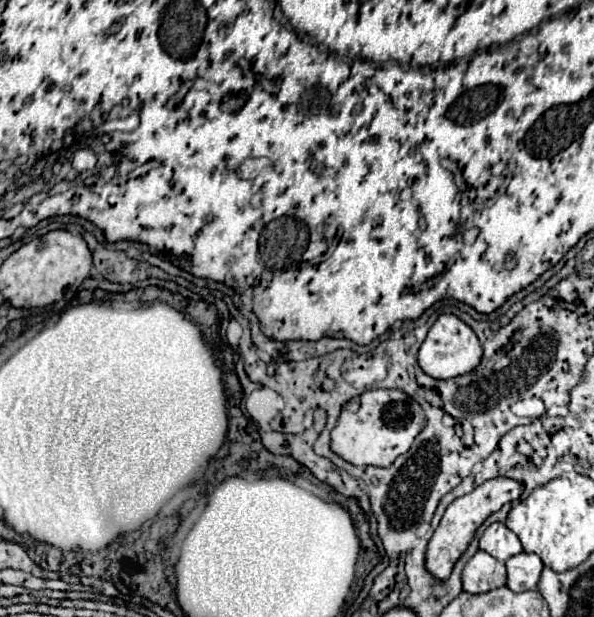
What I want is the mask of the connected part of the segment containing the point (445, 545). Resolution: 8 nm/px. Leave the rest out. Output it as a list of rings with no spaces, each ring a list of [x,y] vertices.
[[[491,478],[491,480],[483,482],[481,486],[477,486],[473,492],[453,500],[447,506],[437,530],[433,532],[433,536],[429,540],[427,558],[425,558],[427,570],[439,580],[447,580],[455,562],[467,550],[467,546],[473,540],[477,528],[487,520],[487,516],[491,512],[497,512],[503,504],[519,500],[519,496],[521,496],[521,482],[513,482],[513,478]]]

